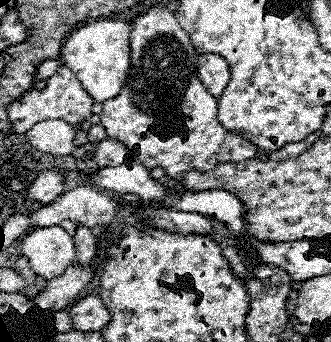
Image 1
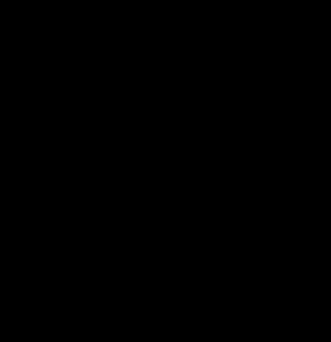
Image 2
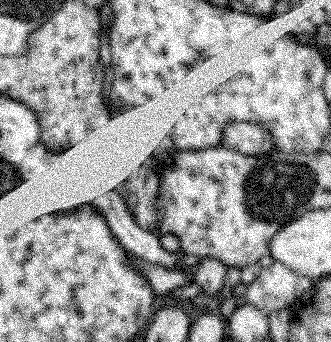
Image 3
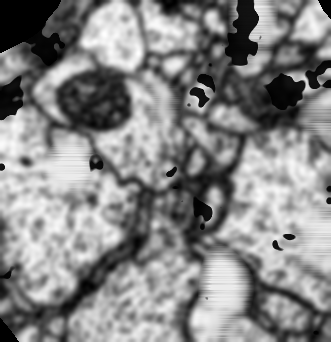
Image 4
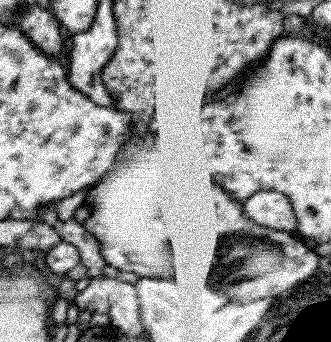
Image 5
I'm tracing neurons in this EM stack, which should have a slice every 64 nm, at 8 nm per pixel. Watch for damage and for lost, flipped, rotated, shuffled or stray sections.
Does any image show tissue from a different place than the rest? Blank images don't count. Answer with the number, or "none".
none

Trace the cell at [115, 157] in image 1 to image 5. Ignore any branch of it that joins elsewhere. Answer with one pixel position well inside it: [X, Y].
[65, 257]

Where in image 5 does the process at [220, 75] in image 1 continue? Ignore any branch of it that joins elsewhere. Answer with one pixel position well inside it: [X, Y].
[271, 210]

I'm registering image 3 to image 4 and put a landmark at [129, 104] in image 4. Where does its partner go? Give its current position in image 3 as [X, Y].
[262, 215]

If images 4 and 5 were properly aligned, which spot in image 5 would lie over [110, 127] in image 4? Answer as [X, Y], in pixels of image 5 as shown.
[226, 224]

